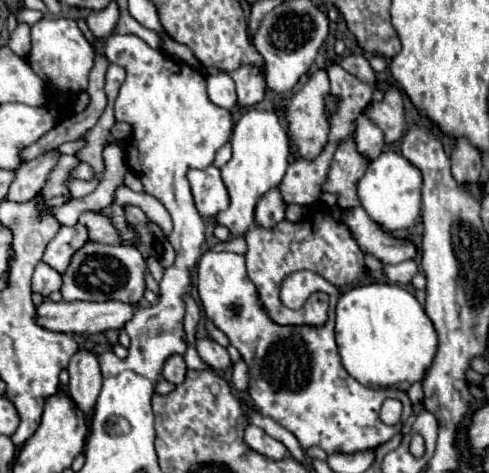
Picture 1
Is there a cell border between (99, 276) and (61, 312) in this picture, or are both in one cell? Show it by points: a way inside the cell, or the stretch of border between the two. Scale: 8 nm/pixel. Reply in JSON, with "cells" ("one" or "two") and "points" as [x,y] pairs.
{"cells":"two","points":[[63,300],[67,302],[77,300],[91,302],[116,300],[123,301],[124,303],[140,304]]}

